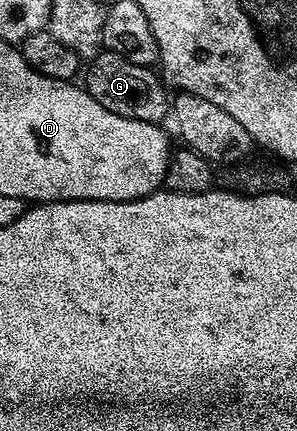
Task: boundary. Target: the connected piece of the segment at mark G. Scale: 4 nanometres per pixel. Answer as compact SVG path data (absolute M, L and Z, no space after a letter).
M102 49L93 59L89 60L84 86L90 96L104 109L112 109L112 113L120 113L124 117L132 117L140 121L161 124L162 118L168 115L168 95L162 88L162 83L153 74L151 68L132 65L124 57Z

